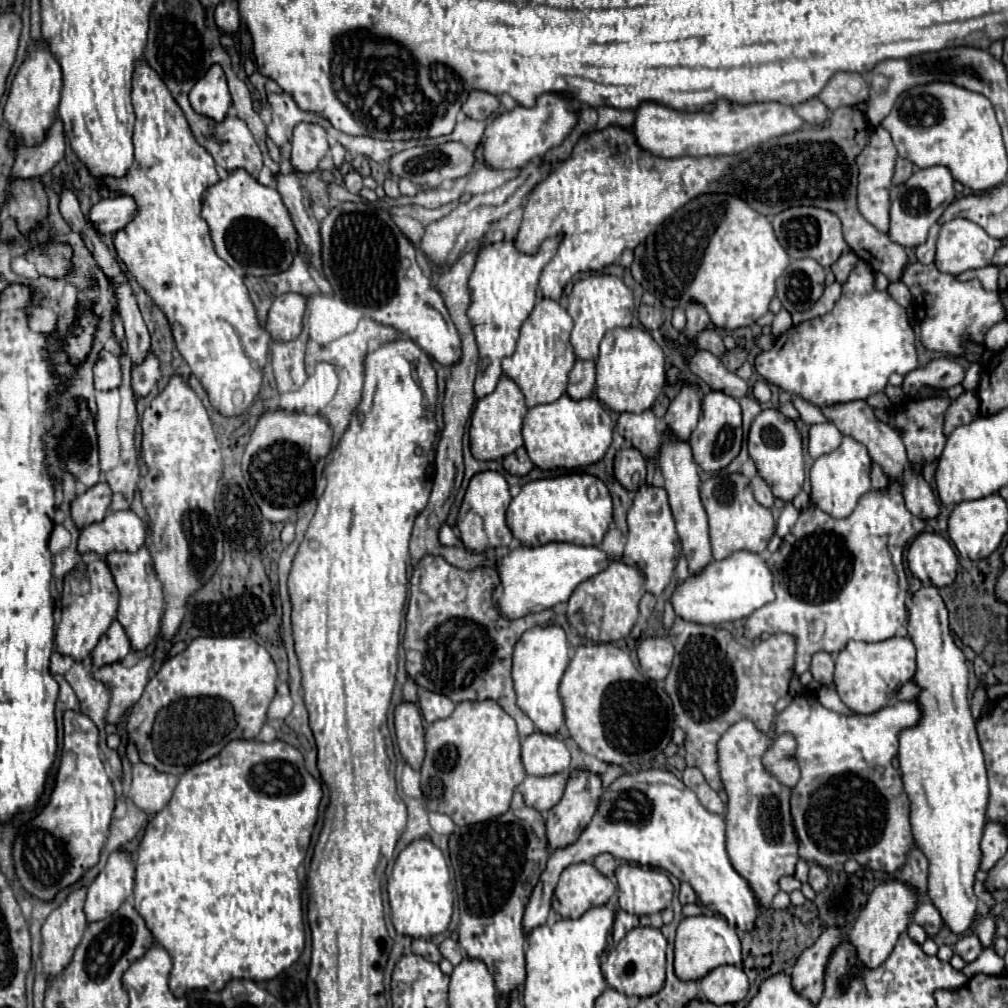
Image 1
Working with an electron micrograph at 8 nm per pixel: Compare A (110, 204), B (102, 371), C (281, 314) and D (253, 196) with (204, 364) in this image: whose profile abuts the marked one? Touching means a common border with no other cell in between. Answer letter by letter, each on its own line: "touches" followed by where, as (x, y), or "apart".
A: touches (135, 213)
B: apart
C: touches (268, 333)
D: touches (210, 232)

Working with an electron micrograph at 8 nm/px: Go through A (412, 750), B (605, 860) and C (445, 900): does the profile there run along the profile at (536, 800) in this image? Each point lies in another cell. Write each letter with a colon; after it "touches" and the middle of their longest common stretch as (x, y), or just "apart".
A: apart
B: apart
C: apart

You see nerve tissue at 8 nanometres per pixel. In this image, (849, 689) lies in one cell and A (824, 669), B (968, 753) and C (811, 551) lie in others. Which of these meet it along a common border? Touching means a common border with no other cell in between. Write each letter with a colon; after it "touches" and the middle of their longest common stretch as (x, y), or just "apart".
A: touches (833, 671)
B: touches (915, 654)
C: touches (865, 641)

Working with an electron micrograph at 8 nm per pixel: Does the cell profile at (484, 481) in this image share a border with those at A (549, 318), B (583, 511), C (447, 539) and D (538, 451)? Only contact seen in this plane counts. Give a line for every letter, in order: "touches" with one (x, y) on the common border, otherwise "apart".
A: apart
B: touches (506, 520)
C: touches (458, 536)
D: apart

